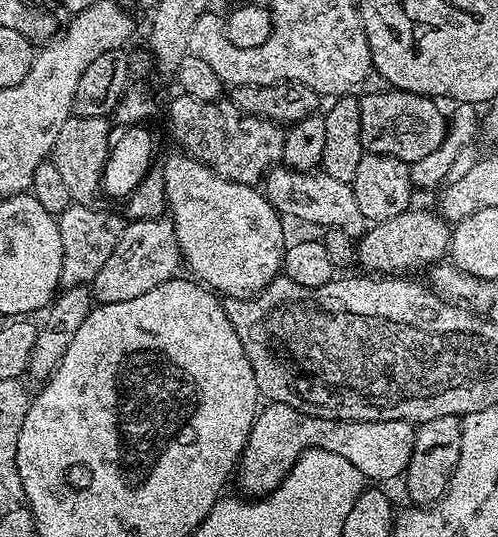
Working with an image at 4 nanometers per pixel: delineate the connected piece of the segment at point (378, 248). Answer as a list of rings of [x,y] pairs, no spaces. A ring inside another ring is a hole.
[[[411,207],[396,215],[396,219],[371,224],[357,242],[356,261],[374,275],[414,275],[417,269],[429,270],[449,254],[451,234],[445,217]]]

